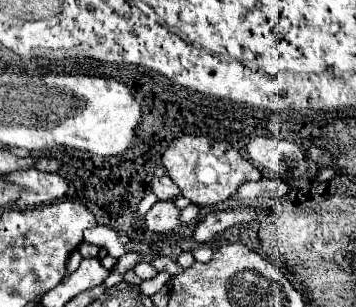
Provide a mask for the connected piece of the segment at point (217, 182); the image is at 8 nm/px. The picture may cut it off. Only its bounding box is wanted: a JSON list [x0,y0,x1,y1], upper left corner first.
[163,136,261,206]

